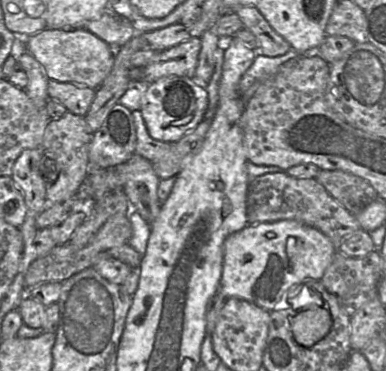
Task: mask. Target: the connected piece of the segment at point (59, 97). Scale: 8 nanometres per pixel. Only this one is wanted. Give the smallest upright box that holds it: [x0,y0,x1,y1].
[48,81,96,116]

